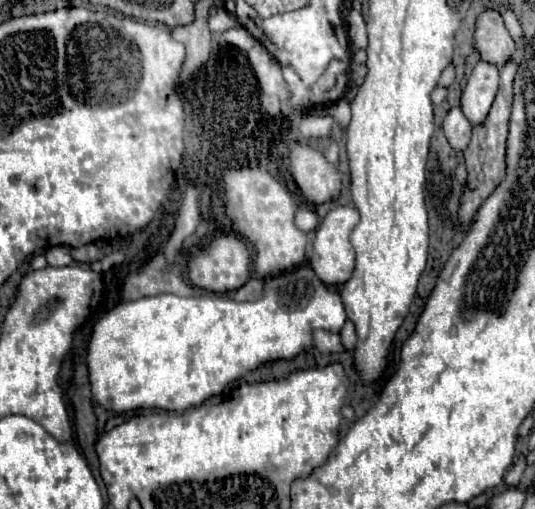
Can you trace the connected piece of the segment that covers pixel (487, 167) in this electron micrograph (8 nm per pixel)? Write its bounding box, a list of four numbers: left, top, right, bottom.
[459,58,517,228]

